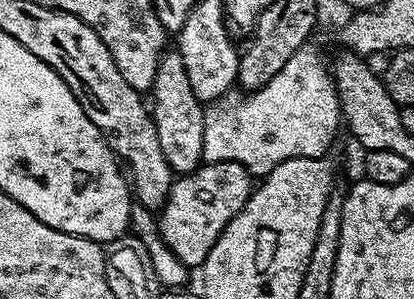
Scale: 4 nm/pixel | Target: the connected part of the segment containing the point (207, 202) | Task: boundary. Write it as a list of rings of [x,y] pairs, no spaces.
[[[228,160],[212,164],[204,162],[195,171],[180,175],[172,183],[167,200],[157,216],[159,233],[173,254],[181,260],[187,269],[198,269],[207,261],[209,250],[213,250],[217,238],[221,238],[225,226],[229,226],[229,222],[243,209],[245,202],[249,202],[252,191],[252,174],[248,168],[241,166],[241,162],[229,162]]]

